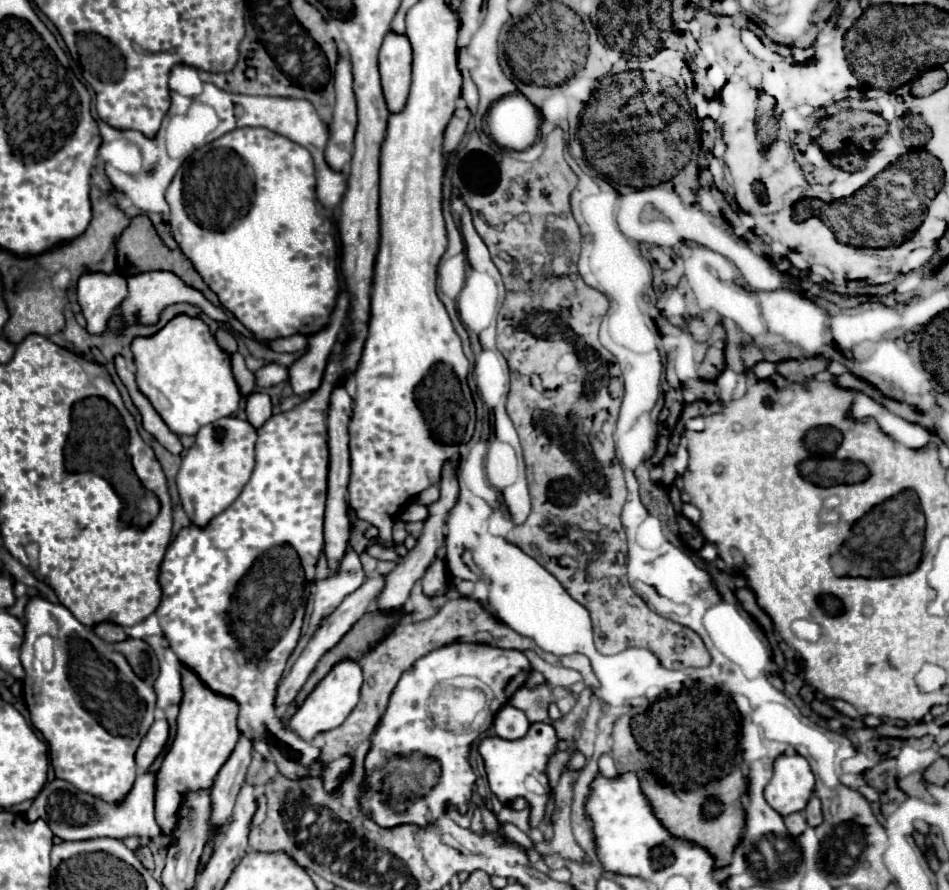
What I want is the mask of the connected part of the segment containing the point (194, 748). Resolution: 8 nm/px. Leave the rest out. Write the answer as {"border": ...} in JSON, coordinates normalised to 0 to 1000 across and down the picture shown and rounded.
{"border":[[[190,744],[190,760],[192,760],[192,789],[190,800],[185,807],[185,831],[181,834],[177,847],[166,867],[164,876],[164,921],[169,924],[171,933],[175,935],[171,944],[171,953],[179,946],[179,933],[185,926],[185,910],[192,901],[194,890],[209,888],[223,883],[232,861],[238,856],[242,845],[247,843],[253,822],[249,820],[249,802],[251,793],[244,784],[232,784],[232,780],[223,780],[198,748]]]}

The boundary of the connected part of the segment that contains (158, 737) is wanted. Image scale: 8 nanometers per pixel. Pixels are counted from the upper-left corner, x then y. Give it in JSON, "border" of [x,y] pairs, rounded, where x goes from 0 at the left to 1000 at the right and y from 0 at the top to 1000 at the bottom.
{"border":[[[171,807],[171,809],[164,809],[160,813],[160,818],[156,820],[156,825],[150,829],[150,836],[148,836],[145,845],[143,845],[145,865],[152,867],[152,865],[158,863],[158,858],[171,845],[175,831],[177,831],[177,811]]]}

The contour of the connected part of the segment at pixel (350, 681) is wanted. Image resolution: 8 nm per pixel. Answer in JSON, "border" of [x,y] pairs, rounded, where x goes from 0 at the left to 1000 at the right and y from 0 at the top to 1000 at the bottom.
{"border":[[[362,739],[362,744],[356,744],[354,748],[350,748],[350,753],[337,764],[337,771],[333,771],[333,775],[329,775],[329,780],[322,784],[322,789],[314,796],[314,800],[306,807],[303,816],[308,820],[312,820],[312,825],[320,831],[329,831],[333,825],[341,822],[341,820],[350,820],[354,816],[358,816],[367,802],[375,796],[377,787],[379,787],[379,773],[381,773],[381,751],[375,742]]]}

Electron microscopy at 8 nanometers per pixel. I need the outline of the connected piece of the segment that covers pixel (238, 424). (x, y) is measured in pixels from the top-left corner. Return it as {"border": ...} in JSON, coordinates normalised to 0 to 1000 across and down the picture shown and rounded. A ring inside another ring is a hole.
{"border":[[[232,470],[209,483],[207,497],[196,506],[185,535],[190,564],[202,591],[219,591],[228,578],[244,569],[268,528],[268,499],[270,481],[253,470]]]}

